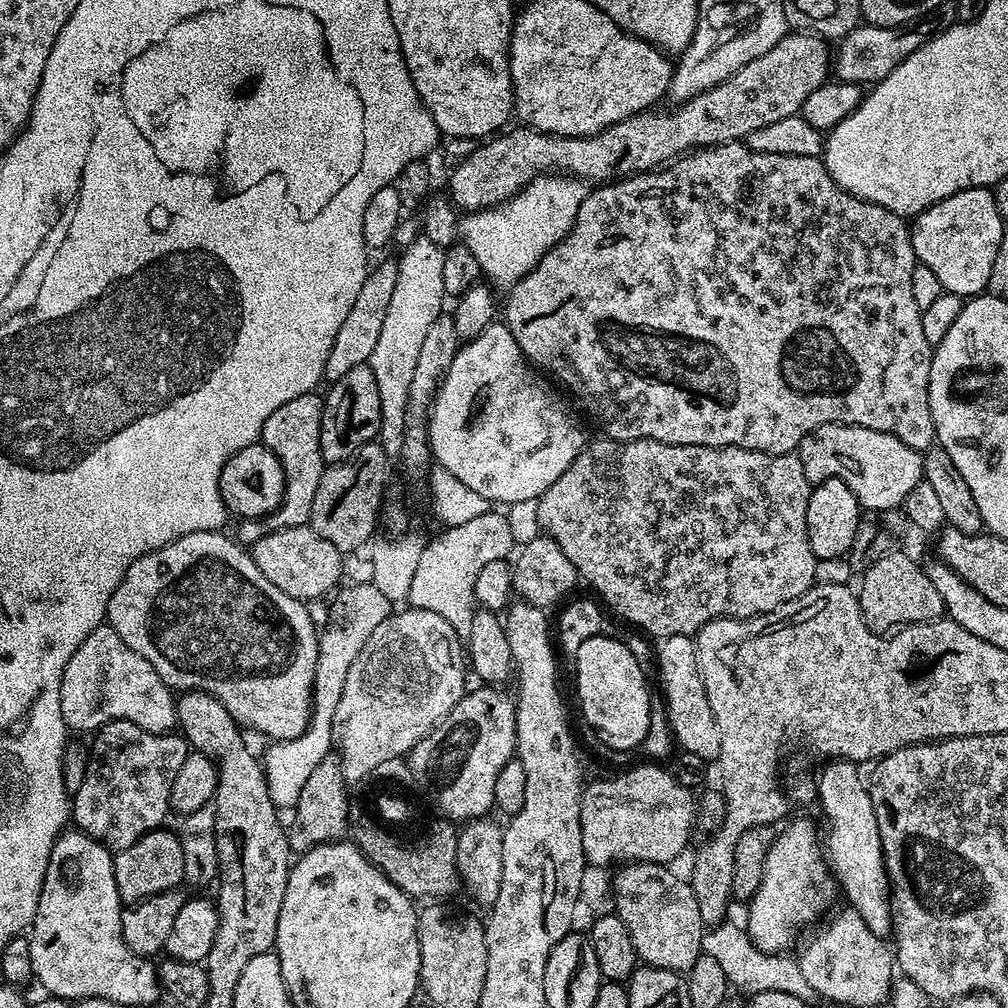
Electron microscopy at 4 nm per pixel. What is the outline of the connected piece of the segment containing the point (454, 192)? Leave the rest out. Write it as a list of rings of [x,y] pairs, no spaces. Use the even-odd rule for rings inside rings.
[[[792,30],[783,36],[778,42],[778,46],[774,46],[774,50],[766,50],[766,54],[762,54],[762,58],[754,58],[754,62],[746,62],[746,66],[742,66],[742,70],[730,74],[730,78],[726,78],[726,82],[722,82],[718,86],[714,86],[710,90],[698,94],[692,100],[686,100],[682,104],[675,105],[675,107],[671,109],[673,112],[656,112],[660,110],[640,112],[637,116],[631,116],[622,122],[618,122],[614,126],[610,126],[606,130],[597,132],[595,136],[549,136],[546,132],[537,132],[536,129],[531,126],[519,126],[520,128],[514,129],[513,132],[508,132],[509,130],[501,131],[495,138],[485,139],[468,158],[460,164],[455,165],[453,172],[456,173],[449,178],[446,192],[457,209],[463,210],[465,213],[470,213],[479,212],[482,208],[492,208],[496,204],[501,204],[503,200],[509,200],[516,192],[522,191],[530,181],[536,179],[537,176],[543,176],[545,174],[567,174],[585,182],[591,182],[591,180],[596,180],[592,182],[611,182],[617,178],[623,178],[637,172],[654,172],[656,169],[662,168],[666,164],[671,164],[673,160],[683,156],[686,152],[691,152],[697,148],[709,148],[715,144],[729,144],[732,140],[740,140],[741,138],[746,138],[750,134],[754,134],[754,130],[759,130],[762,126],[770,126],[770,122],[779,122],[782,118],[790,118],[791,116],[797,115],[802,106],[802,102],[806,102],[806,98],[810,98],[810,93],[814,90],[818,90],[818,86],[827,84],[829,79],[829,41],[823,40],[820,36],[814,36],[810,32]]]

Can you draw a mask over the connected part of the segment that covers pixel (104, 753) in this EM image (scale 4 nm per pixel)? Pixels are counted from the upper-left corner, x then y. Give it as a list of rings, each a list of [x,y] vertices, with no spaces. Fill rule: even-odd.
[[[109,720],[94,739],[82,786],[70,800],[70,820],[115,854],[134,846],[147,832],[157,831],[170,816],[170,786],[186,762],[190,745],[183,735],[147,732],[125,720]]]

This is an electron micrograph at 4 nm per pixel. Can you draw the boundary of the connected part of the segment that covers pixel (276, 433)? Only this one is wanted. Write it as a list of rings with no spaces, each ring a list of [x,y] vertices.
[[[315,391],[298,394],[298,398],[290,398],[266,418],[260,431],[260,440],[282,462],[284,467],[284,501],[280,507],[267,517],[269,529],[292,528],[295,524],[308,524],[310,510],[314,506],[314,494],[318,490],[318,482],[322,482],[322,474],[326,461],[322,454],[322,410],[323,399]]]

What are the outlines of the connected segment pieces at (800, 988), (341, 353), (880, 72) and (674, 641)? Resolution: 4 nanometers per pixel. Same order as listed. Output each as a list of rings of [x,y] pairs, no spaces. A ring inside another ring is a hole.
[[[725,920],[721,924],[713,925],[705,931],[703,936],[703,953],[717,959],[725,971],[729,985],[740,987],[747,993],[769,992],[770,990],[794,994],[805,1000],[813,997],[812,987],[802,978],[799,961],[788,954],[764,952],[758,948],[747,931]]]
[[[395,259],[384,260],[373,267],[362,282],[362,290],[358,290],[358,298],[354,298],[354,306],[350,306],[350,314],[346,314],[342,326],[338,326],[338,334],[334,334],[334,346],[330,346],[330,354],[324,366],[325,381],[331,382],[342,378],[354,366],[368,364],[374,354],[374,345],[382,331],[382,322],[386,322],[386,310],[390,307],[390,297],[394,295],[394,285],[398,283],[399,263]]]
[[[929,14],[912,20],[909,24],[898,26],[874,26],[873,24],[861,23],[859,28],[839,41],[837,50],[834,52],[834,76],[837,80],[845,80],[851,84],[861,86],[875,86],[886,79],[894,69],[902,66],[914,50],[926,46],[938,34],[945,30],[943,23],[936,24],[937,17]]]
[[[665,636],[659,641],[658,666],[660,662],[660,684],[665,705],[668,710],[668,721],[672,727],[675,743],[683,751],[698,754],[707,762],[720,759],[720,731],[714,722],[706,690],[702,686],[700,667],[696,665],[696,645],[690,636]]]

